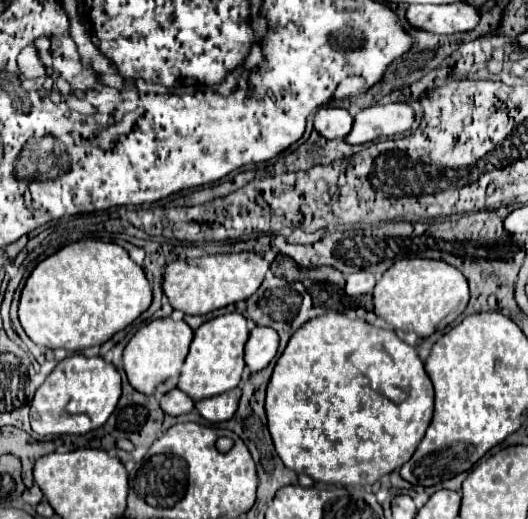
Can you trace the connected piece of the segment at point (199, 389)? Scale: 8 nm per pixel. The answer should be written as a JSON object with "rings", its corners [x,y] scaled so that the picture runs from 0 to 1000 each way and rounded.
{"rings":[[[424,605],[386,620],[367,636],[360,678],[341,717],[337,748],[367,775],[424,759],[455,740],[462,709],[462,663],[470,655],[470,617],[458,605]]]}

